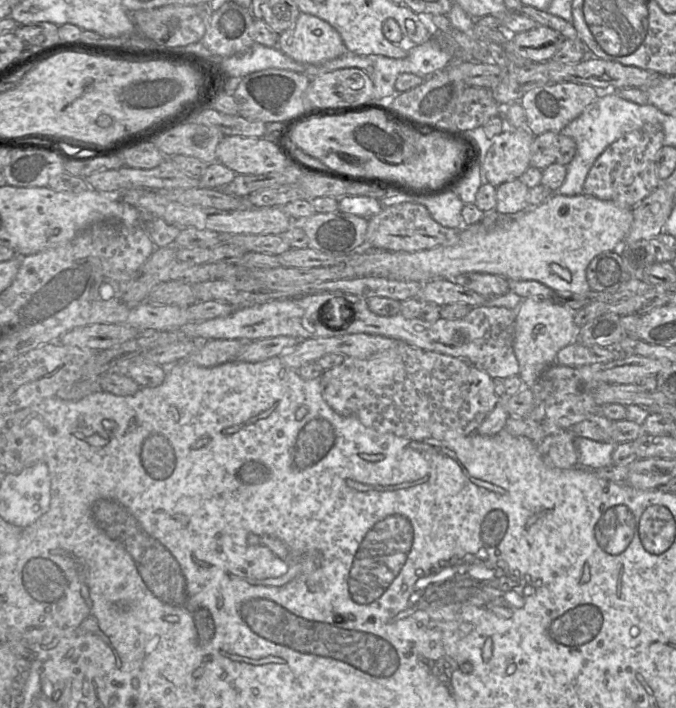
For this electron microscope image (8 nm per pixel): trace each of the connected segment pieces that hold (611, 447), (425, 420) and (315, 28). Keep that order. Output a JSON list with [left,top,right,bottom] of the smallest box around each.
[[575,437,618,470],[320,342,499,440],[277,13,347,64]]

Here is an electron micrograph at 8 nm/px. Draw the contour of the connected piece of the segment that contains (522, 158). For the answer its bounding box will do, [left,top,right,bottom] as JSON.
[482,128,534,187]

